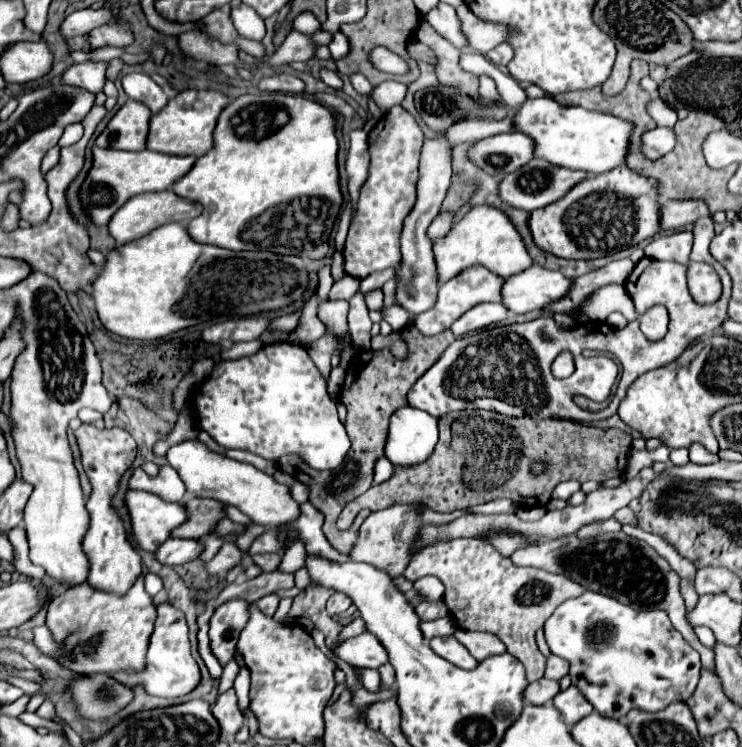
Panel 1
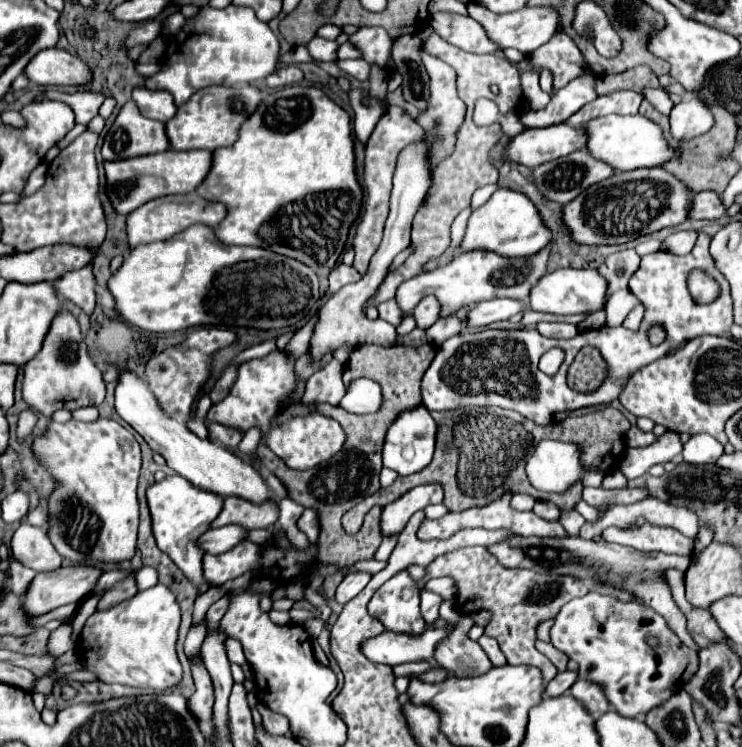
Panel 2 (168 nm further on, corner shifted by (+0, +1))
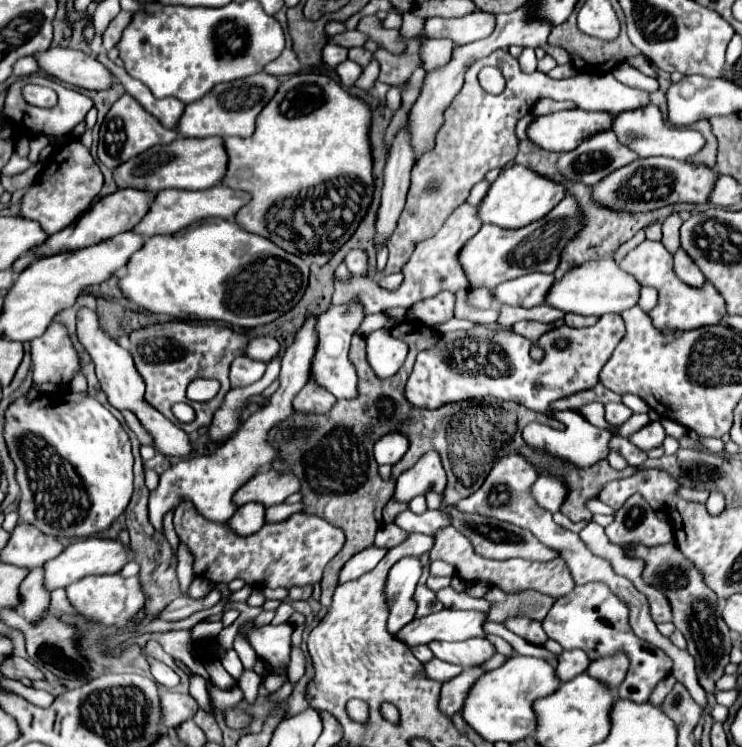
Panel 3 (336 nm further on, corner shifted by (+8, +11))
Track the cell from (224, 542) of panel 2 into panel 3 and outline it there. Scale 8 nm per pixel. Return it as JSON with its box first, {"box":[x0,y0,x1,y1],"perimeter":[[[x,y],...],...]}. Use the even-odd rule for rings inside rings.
{"box":[229,503,265,535],"perimeter":[[[245,503],[229,519],[229,525],[235,533],[241,533],[241,535],[251,535],[251,533],[259,531],[265,525],[265,505]]]}

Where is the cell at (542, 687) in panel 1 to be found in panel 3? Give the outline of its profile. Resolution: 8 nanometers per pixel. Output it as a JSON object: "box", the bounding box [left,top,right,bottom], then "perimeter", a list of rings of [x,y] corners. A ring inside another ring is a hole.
{"box":[557,649,589,681],"perimeter":[[[573,649],[573,651],[563,651],[559,655],[559,665],[557,665],[557,677],[561,681],[569,681],[577,675],[581,675],[583,671],[587,671],[589,665],[589,657],[587,653],[583,653],[581,649]]]}

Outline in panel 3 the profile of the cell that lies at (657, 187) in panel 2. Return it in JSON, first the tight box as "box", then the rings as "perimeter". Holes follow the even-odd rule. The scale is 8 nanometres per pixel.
{"box":[593,157,719,211],"perimeter":[[[647,157],[607,175],[595,185],[593,197],[607,207],[623,211],[651,211],[671,203],[707,203],[717,177],[719,173],[703,163],[677,161],[669,157]]]}

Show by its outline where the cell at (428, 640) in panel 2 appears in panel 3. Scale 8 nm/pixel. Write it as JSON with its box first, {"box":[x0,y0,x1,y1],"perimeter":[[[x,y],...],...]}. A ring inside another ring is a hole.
{"box":[397,609,487,647],"perimeter":[[[443,609],[439,613],[433,613],[433,615],[427,615],[423,619],[415,619],[411,623],[407,623],[399,633],[397,633],[397,639],[403,641],[405,645],[409,647],[415,647],[415,645],[427,645],[431,641],[467,641],[471,637],[485,637],[485,625],[487,621],[487,613],[481,613],[481,611],[457,611],[457,609]]]}

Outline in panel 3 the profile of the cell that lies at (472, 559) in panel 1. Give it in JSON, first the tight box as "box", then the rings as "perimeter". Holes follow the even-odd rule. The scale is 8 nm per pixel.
{"box":[431,525,575,597],"perimeter":[[[451,525],[439,529],[439,533],[433,533],[433,547],[431,547],[431,559],[441,559],[445,563],[451,563],[457,569],[457,575],[465,581],[491,581],[493,585],[501,587],[503,591],[525,591],[525,589],[533,589],[551,597],[563,597],[567,595],[575,583],[571,577],[571,571],[567,569],[567,563],[563,559],[551,559],[551,561],[527,561],[527,559],[507,559],[507,561],[495,561],[495,559],[485,559],[481,555],[477,555],[473,551],[473,545],[467,541],[467,537],[463,537],[457,529],[453,529]]]}

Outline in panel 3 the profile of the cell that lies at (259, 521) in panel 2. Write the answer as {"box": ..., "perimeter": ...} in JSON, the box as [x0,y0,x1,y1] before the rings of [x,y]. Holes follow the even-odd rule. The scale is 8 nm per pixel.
{"box":[235,469,299,507],"perimeter":[[[267,469],[265,473],[257,473],[235,493],[235,503],[245,505],[249,501],[261,501],[265,507],[271,507],[283,503],[289,495],[297,491],[299,479],[293,473],[279,473],[275,469]]]}

